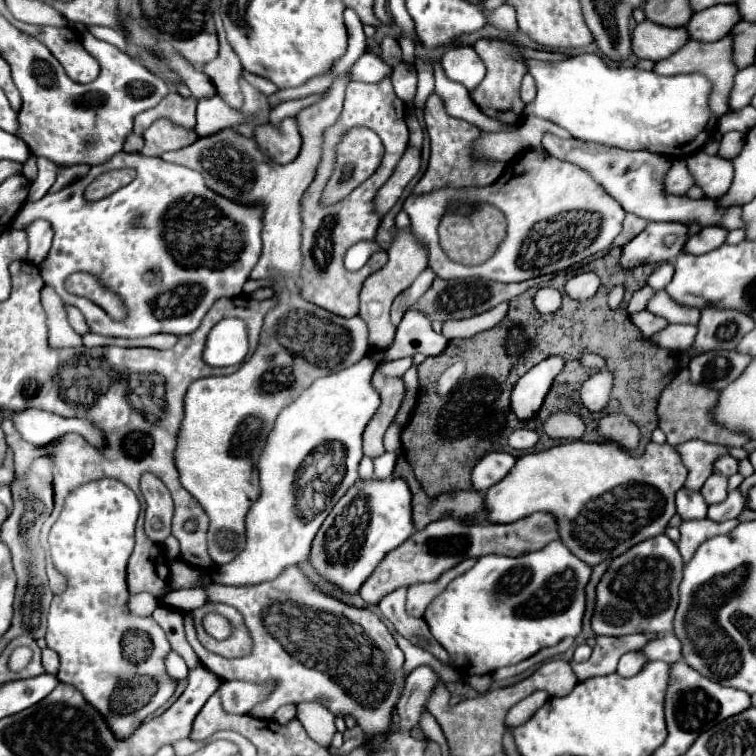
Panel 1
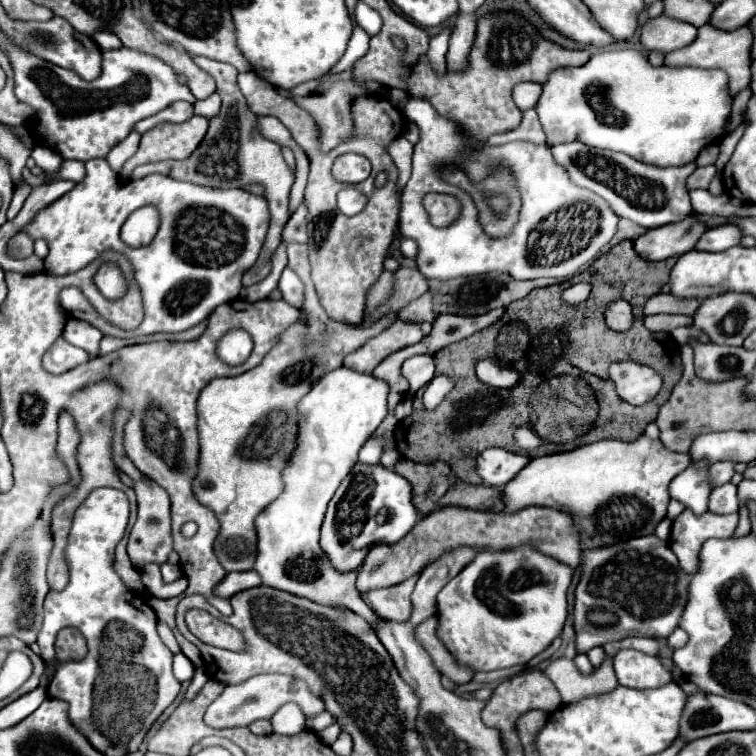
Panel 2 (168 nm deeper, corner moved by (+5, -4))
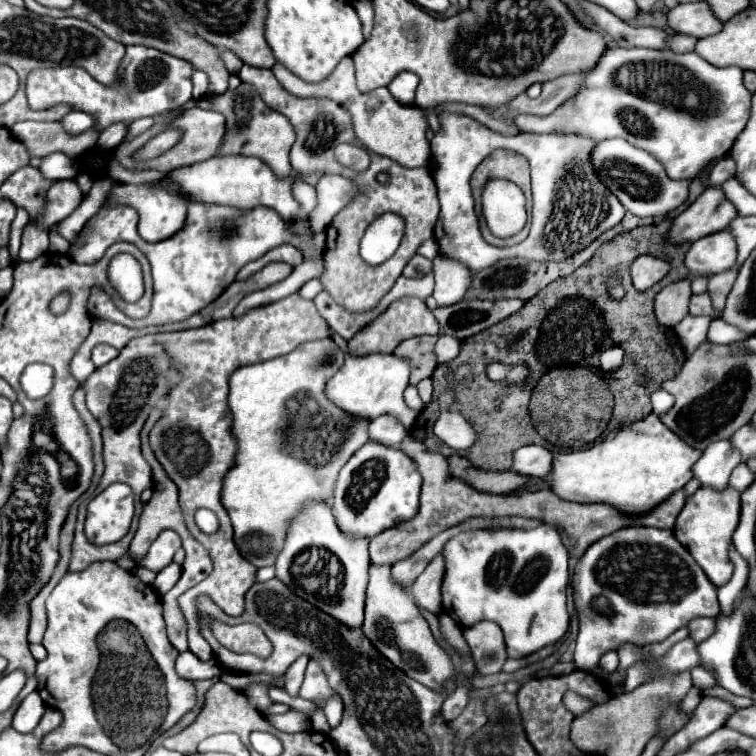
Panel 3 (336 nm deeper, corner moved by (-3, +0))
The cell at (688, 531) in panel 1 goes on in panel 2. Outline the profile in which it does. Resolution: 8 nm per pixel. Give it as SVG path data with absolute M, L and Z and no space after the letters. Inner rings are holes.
M684 509L682 515L676 517L670 531L670 547L680 561L680 567L686 573L694 573L698 565L698 551L702 543L710 537L726 539L734 535L738 525L738 515L714 515L704 513L702 517L694 517L690 509Z

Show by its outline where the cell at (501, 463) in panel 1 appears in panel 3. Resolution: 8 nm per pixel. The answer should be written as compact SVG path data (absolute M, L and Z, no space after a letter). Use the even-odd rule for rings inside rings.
M524 445L514 453L512 471L546 479L552 471L552 451L540 445Z

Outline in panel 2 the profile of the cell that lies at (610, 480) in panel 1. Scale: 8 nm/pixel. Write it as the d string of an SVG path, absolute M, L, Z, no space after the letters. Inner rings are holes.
M646 435L634 443L606 439L572 451L530 459L530 463L502 487L502 499L508 513L532 505L568 513L578 527L582 551L588 551L652 535L656 525L666 517L670 481L688 465L688 453L668 451L660 441L652 441Z

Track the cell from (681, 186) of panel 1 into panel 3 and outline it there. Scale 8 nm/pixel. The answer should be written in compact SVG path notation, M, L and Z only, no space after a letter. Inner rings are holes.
M724 157L714 163L710 173L710 185L722 185L724 181L732 179L736 175L736 163L732 157Z

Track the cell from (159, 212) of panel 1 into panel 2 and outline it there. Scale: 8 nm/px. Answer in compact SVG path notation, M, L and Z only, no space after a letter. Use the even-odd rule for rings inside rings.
M92 159L86 163L86 177L66 195L50 203L48 207L40 209L34 219L24 225L22 233L30 235L32 239L44 239L48 243L48 257L44 259L44 271L48 275L68 275L76 273L82 267L86 267L90 261L94 261L104 251L118 251L128 257L132 269L134 269L134 281L142 291L142 305L144 305L144 319L134 331L124 331L116 325L108 325L96 309L88 303L88 299L78 289L64 289L60 291L60 305L66 309L70 317L88 321L96 329L102 331L102 335L110 337L140 337L140 335L152 335L152 333L180 333L186 331L198 323L202 323L218 305L228 303L236 299L242 291L242 275L256 263L258 253L262 249L266 231L268 231L268 205L264 197L258 197L244 189L210 189L200 187L188 181L178 181L166 175L148 175L142 179L130 179L120 181L120 175L108 165L106 159ZM144 205L152 205L160 213L160 227L152 243L146 247L132 249L122 243L120 239L120 227L126 221L126 217Z

